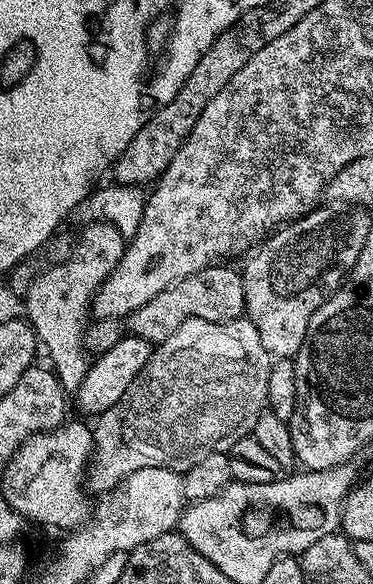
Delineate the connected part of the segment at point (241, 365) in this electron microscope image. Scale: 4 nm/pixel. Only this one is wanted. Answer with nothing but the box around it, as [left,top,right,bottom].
[87,317,273,493]

